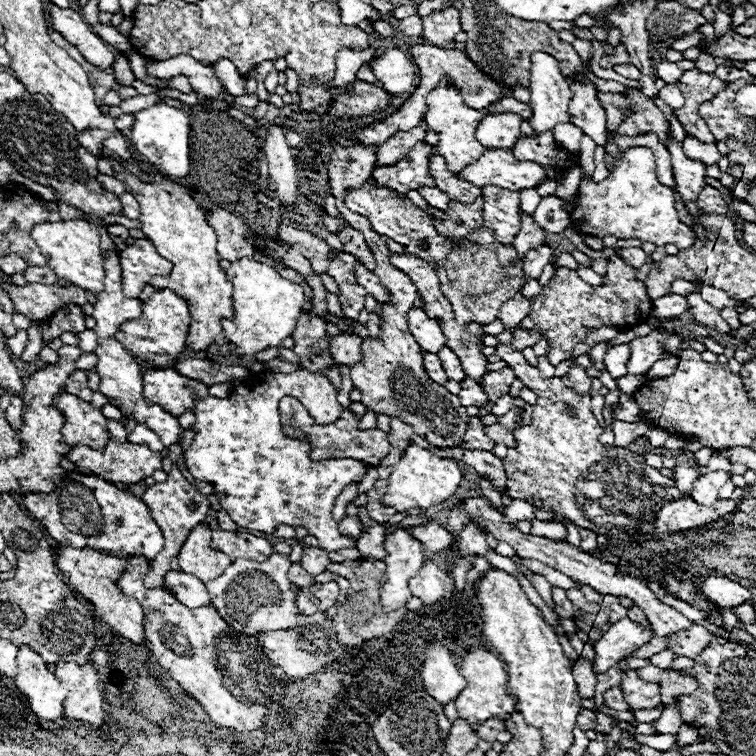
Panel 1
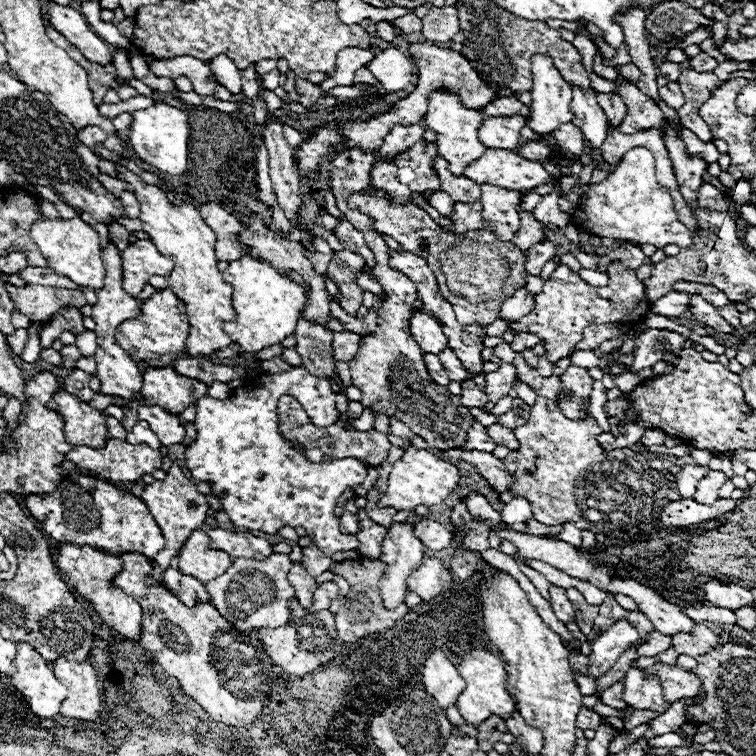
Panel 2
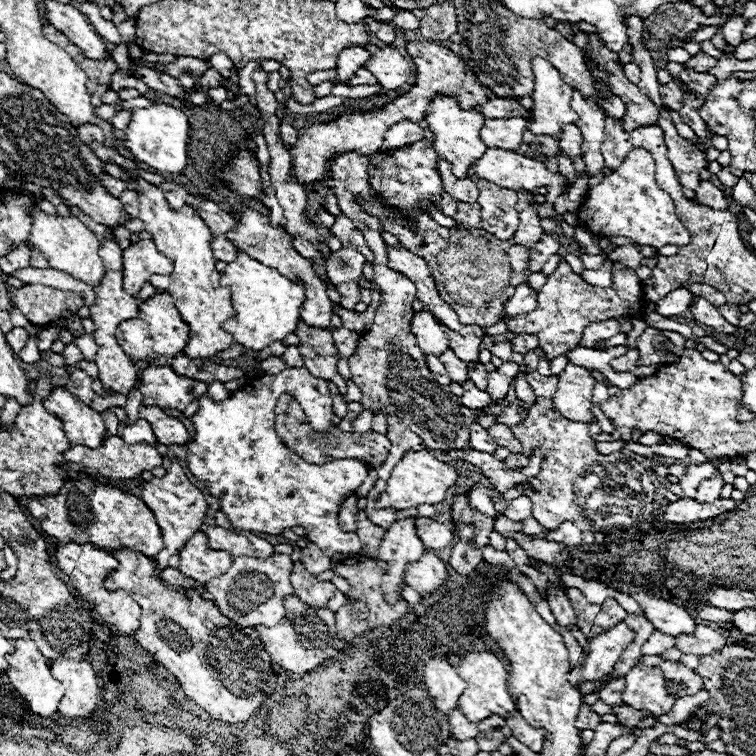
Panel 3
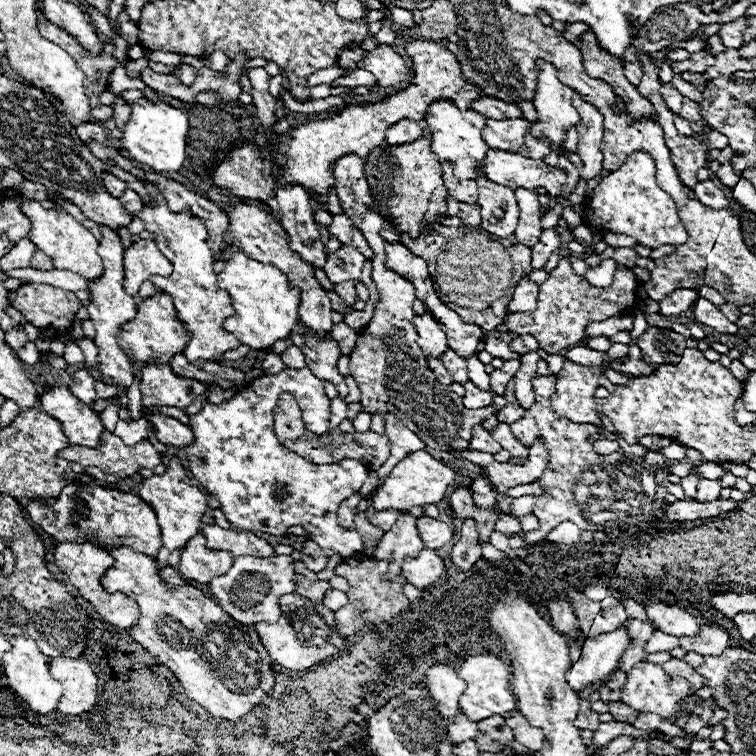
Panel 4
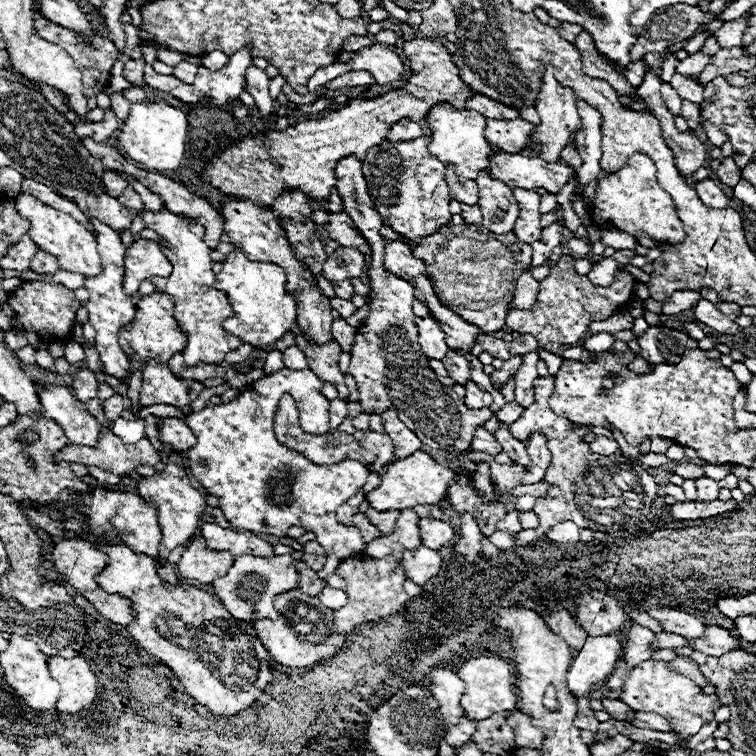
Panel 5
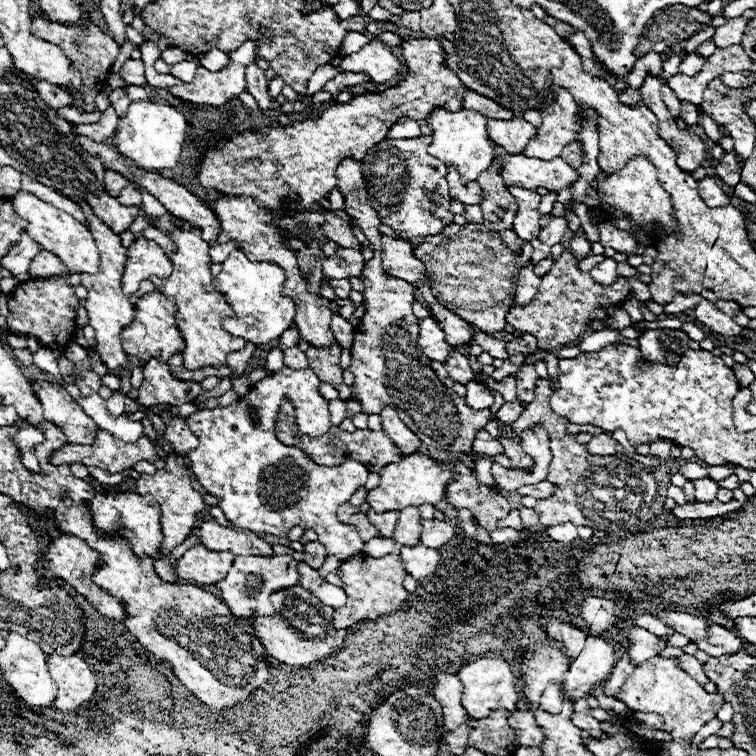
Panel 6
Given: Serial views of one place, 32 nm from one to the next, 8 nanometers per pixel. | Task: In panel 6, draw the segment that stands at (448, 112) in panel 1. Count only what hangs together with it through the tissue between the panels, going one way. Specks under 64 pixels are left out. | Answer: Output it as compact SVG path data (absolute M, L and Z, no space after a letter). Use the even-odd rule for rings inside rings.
M440 108L428 116L428 126L434 132L432 144L428 150L432 152L432 156L442 160L446 166L454 166L464 182L476 180L480 176L480 172L484 172L492 164L494 144L488 140L486 118L480 112L472 112L472 110L448 112L448 110Z

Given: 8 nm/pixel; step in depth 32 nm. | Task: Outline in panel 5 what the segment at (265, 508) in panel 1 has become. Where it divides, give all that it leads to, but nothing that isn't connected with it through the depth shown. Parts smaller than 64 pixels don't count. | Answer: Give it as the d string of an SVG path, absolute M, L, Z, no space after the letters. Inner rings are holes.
M282 368L276 374L260 378L234 402L203 408L187 416L186 424L198 438L198 444L186 454L194 478L208 494L220 500L220 508L234 528L286 536L290 526L302 526L316 534L316 542L324 546L328 556L334 554L340 560L346 560L362 552L364 542L358 528L342 526L336 520L336 510L364 486L368 468L356 460L346 460L336 466L318 466L300 452L282 446L274 434L274 416L282 394L290 394L296 400L304 432L328 432L330 402L322 396L320 388L322 380L310 368ZM258 470L262 472L262 484L246 484L258 476Z

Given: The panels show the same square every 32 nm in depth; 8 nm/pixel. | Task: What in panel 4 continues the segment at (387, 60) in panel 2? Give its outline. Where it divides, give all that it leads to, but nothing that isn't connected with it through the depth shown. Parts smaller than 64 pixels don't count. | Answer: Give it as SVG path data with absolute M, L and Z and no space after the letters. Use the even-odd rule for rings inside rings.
M378 44L374 50L364 50L364 58L356 66L372 72L380 86L396 86L412 80L412 68L386 44Z

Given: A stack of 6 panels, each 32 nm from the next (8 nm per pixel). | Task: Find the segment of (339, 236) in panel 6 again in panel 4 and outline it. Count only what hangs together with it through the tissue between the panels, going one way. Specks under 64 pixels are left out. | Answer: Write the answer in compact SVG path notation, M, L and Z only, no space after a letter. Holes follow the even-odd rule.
M334 214L328 232L332 238L340 240L342 246L354 246L358 252L364 252L366 258L372 258L372 250L368 242L364 240L362 232L352 224L352 220L346 214Z

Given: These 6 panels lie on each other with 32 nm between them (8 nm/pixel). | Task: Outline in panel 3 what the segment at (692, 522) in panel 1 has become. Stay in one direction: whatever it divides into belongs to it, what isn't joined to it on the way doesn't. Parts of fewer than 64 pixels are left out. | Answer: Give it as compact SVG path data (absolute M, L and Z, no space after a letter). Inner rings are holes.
M684 498L684 500L676 500L676 502L670 502L666 508L664 508L664 520L666 522L696 522L696 520L708 520L708 518L714 518L722 512L730 512L736 508L736 500L724 500L724 498L718 498L716 502L712 504L700 504L696 500L690 500L690 498Z

